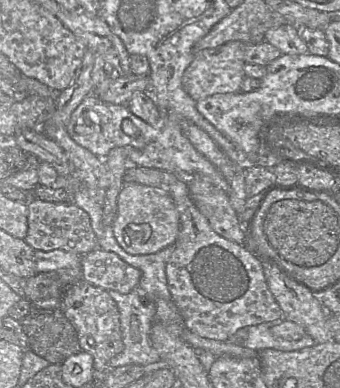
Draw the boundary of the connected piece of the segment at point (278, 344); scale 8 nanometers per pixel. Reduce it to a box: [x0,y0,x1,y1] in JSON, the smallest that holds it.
[237,320,316,351]

